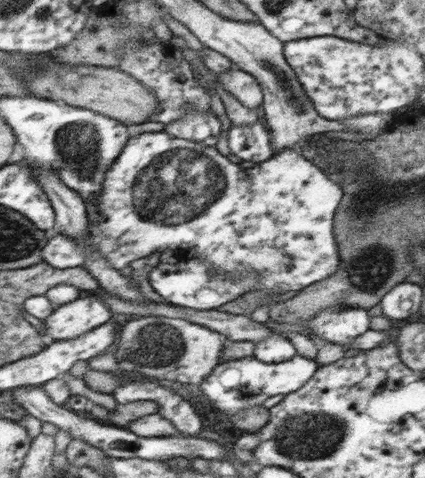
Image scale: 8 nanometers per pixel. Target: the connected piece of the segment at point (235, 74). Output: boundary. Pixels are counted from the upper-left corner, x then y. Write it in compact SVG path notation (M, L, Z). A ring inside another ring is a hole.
M237 68L224 70L215 75L221 86L245 108L256 108L263 104L263 91L253 75Z

